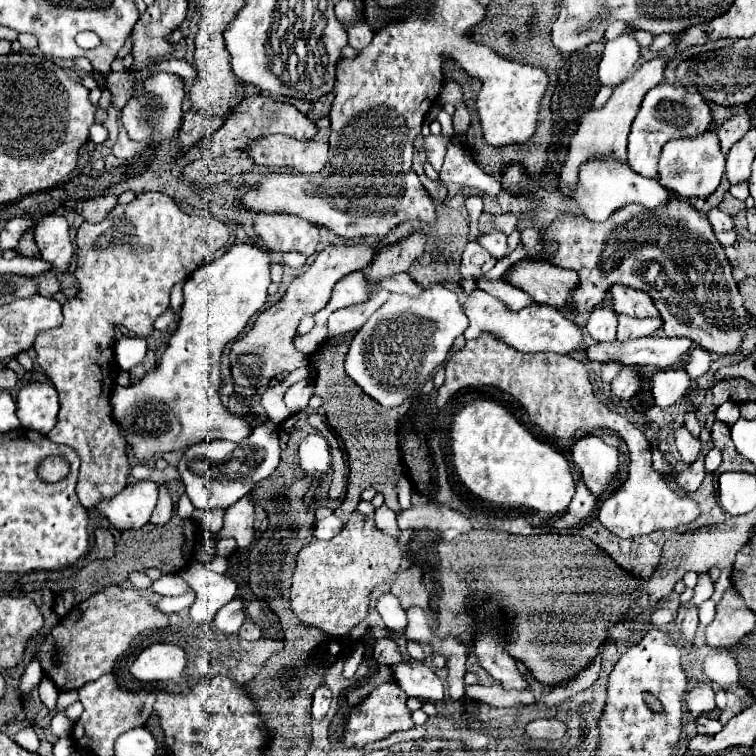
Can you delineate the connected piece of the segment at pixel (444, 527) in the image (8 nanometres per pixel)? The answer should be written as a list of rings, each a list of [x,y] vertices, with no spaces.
[[[436,502],[410,506],[408,510],[402,510],[396,520],[400,530],[442,530],[444,540],[448,541],[472,530],[470,520],[462,512],[456,512],[448,506],[440,506]]]

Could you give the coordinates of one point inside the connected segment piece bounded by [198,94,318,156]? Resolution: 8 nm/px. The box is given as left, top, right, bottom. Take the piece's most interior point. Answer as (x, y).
(256, 116)

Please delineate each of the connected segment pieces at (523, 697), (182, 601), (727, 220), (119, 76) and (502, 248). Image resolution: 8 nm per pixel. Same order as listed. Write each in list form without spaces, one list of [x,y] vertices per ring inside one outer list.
[[[482,684],[470,686],[470,688],[466,690],[466,696],[474,698],[474,700],[480,700],[480,702],[484,702],[484,704],[490,704],[490,706],[530,705],[536,702],[536,698],[534,698],[532,692],[504,690],[500,684],[496,684],[496,686],[482,686]]]
[[[188,590],[182,596],[176,596],[176,598],[162,598],[156,604],[156,608],[160,612],[180,612],[180,610],[190,608],[194,604],[194,600],[196,600],[196,592],[194,590]]]
[[[712,208],[712,210],[708,212],[708,220],[710,220],[714,232],[734,230],[734,220],[732,220],[728,214],[724,214],[722,210],[718,210],[718,208]]]
[[[124,70],[124,72],[112,72],[108,76],[108,90],[112,92],[112,104],[120,110],[130,98],[132,98],[132,90],[138,84],[138,78],[132,70]]]
[[[490,230],[478,236],[476,240],[480,246],[484,246],[492,256],[502,258],[506,254],[506,236],[500,230]]]

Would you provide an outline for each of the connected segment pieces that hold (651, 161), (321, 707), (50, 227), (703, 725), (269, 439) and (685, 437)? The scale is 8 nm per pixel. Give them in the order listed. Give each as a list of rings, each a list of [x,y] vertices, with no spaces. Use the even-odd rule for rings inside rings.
[[[662,82],[646,94],[642,108],[632,124],[632,132],[628,140],[628,166],[640,176],[658,180],[658,158],[666,140],[694,138],[698,134],[712,130],[712,126],[714,126],[714,120],[710,114],[710,106],[702,98],[702,94],[690,92],[684,86]]]
[[[320,686],[314,692],[314,702],[312,702],[314,720],[322,720],[328,712],[328,706],[330,706],[330,690],[328,690],[328,686]]]
[[[46,216],[38,222],[34,232],[36,244],[40,248],[42,260],[50,264],[50,272],[64,274],[68,272],[74,256],[72,240],[68,234],[66,218],[62,216]]]
[[[698,716],[698,718],[696,718],[696,730],[702,732],[702,734],[718,732],[720,728],[722,728],[720,720],[714,720],[714,718],[708,718],[708,716]]]
[[[274,422],[260,424],[254,428],[254,434],[244,438],[242,452],[234,452],[240,444],[228,440],[214,440],[190,446],[178,466],[182,482],[186,486],[186,494],[192,504],[200,510],[226,510],[242,496],[246,496],[256,482],[270,476],[280,462],[280,446],[278,446],[278,426]]]
[[[680,426],[676,430],[676,448],[682,456],[682,462],[692,464],[700,452],[700,440],[692,432],[688,432],[686,426]]]

